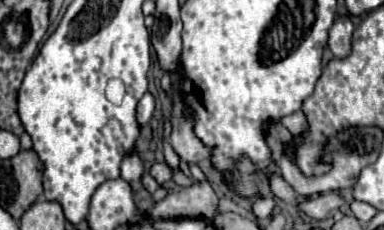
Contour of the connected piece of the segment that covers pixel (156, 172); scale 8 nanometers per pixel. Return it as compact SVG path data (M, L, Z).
M155 163L155 165L151 167L151 177L153 177L159 185L165 185L165 177L167 177L167 181L171 179L171 169L169 169L165 163Z

